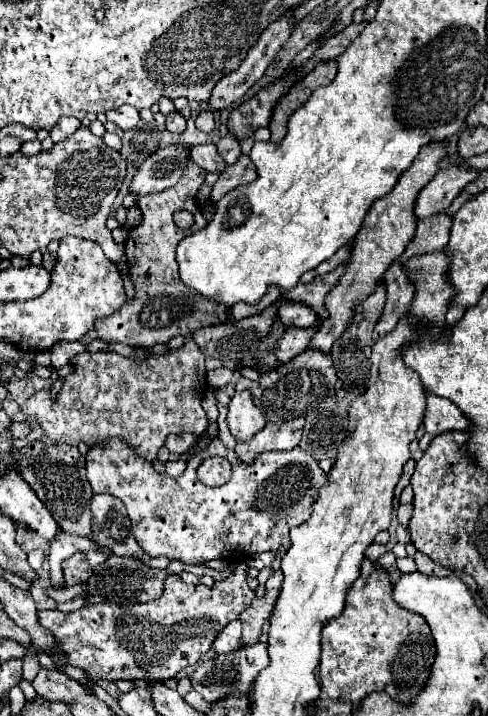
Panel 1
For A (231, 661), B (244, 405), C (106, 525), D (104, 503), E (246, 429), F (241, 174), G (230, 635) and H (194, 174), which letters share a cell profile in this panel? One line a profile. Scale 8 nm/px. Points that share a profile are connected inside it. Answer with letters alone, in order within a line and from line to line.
A
B E
C D
F
G
H

